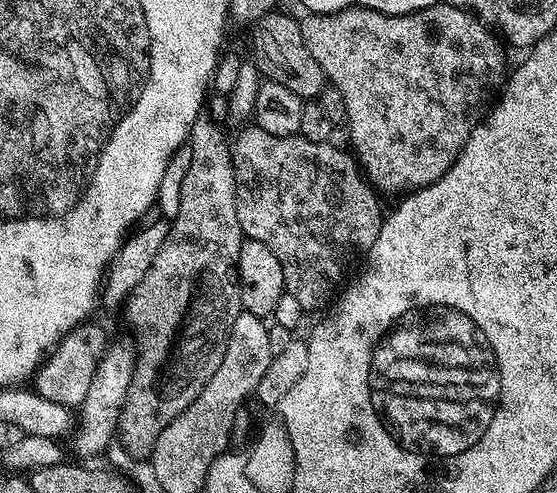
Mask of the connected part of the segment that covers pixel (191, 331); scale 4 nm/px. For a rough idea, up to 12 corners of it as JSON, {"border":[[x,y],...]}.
{"border":[[191,124],[186,193],[123,302],[116,437],[152,459],[242,314],[230,139]]}

